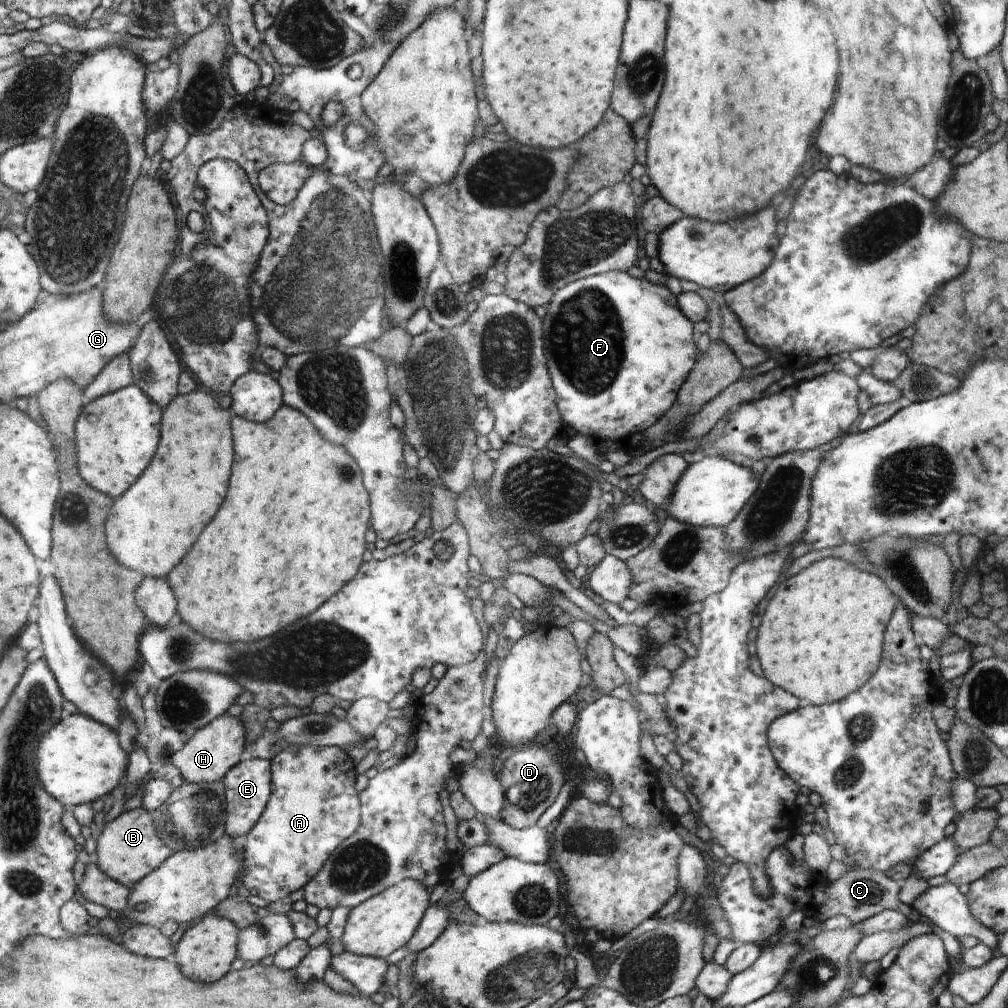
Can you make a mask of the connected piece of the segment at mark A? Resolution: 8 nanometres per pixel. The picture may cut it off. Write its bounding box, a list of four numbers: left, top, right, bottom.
[241,746,361,902]

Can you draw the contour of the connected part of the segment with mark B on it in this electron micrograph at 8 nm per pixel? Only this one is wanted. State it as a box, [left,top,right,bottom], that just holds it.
[95,807,172,887]

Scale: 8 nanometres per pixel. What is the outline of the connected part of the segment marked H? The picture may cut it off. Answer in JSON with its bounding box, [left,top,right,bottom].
[170,716,246,784]

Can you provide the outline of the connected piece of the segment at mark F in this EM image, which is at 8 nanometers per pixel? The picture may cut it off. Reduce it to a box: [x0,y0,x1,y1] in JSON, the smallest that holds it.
[544,271,700,456]

